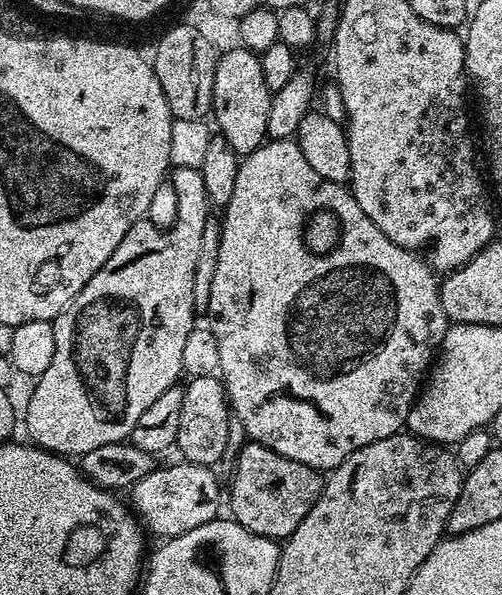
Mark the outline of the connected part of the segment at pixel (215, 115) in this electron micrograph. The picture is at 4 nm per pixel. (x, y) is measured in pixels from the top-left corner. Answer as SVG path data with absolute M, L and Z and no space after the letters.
M235 47L219 54L214 71L211 120L237 155L253 153L268 137L266 119L270 115L272 93L262 75L262 63L251 49Z

